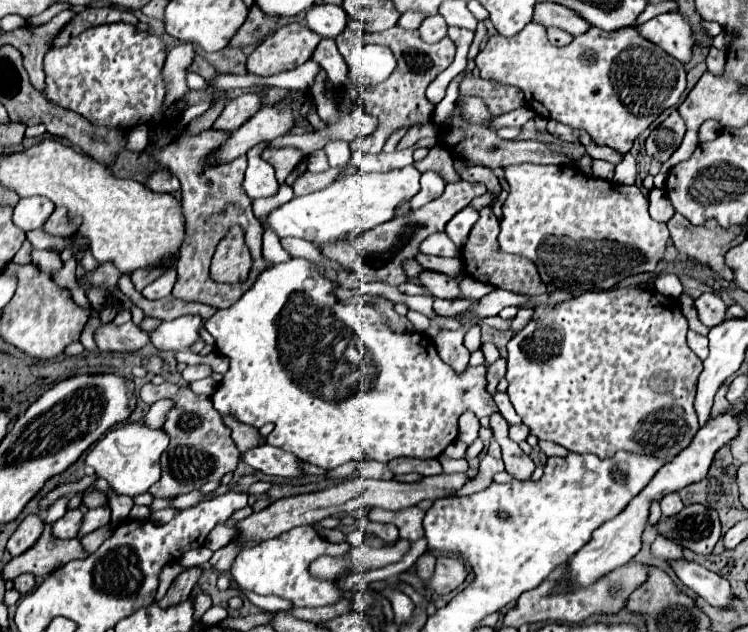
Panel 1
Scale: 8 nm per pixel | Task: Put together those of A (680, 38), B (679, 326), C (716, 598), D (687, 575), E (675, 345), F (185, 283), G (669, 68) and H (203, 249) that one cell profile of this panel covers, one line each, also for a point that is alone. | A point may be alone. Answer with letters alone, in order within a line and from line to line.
A
B E
C D
F H
G

